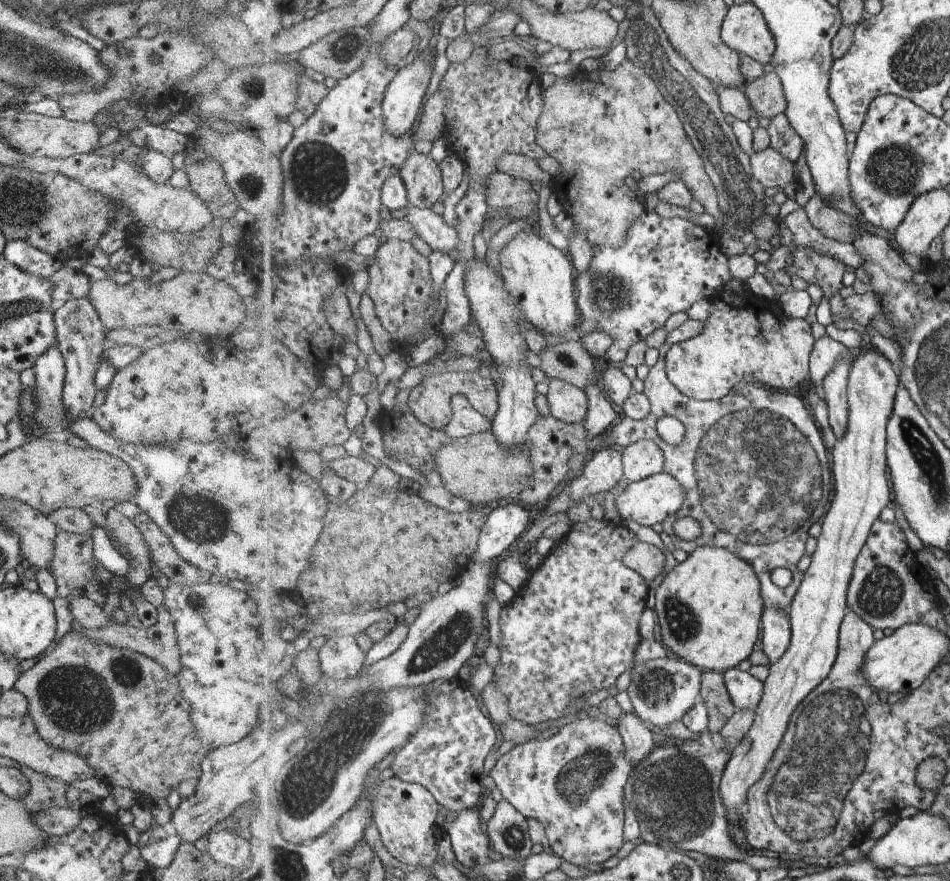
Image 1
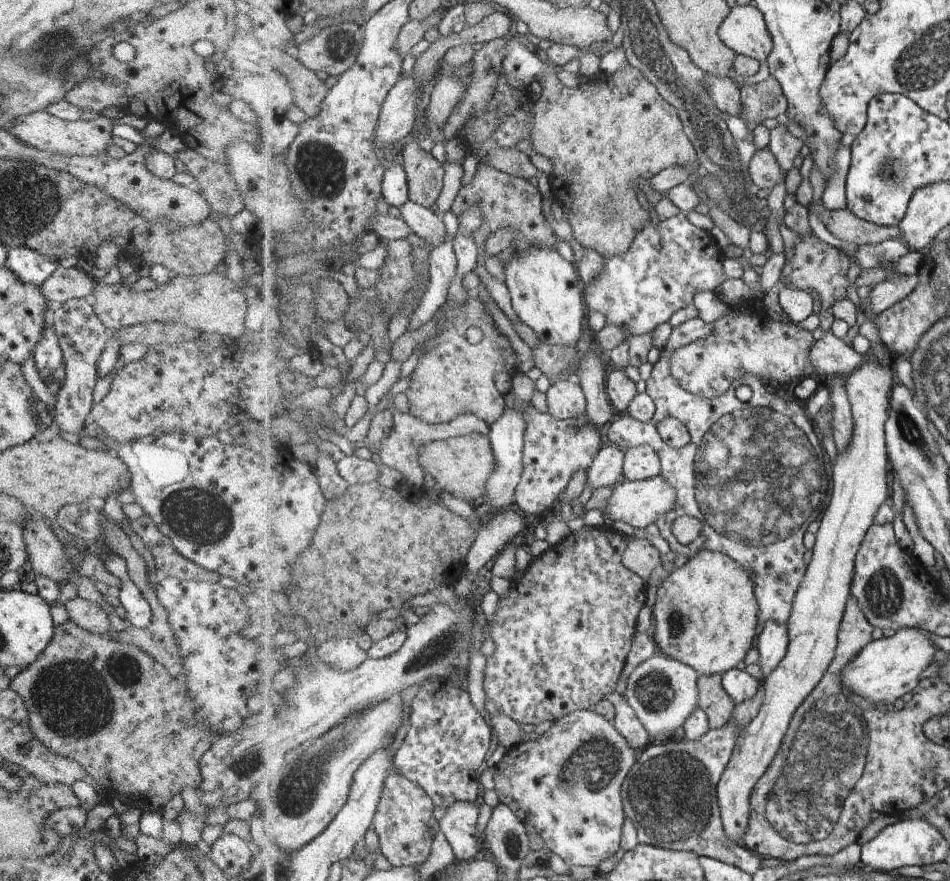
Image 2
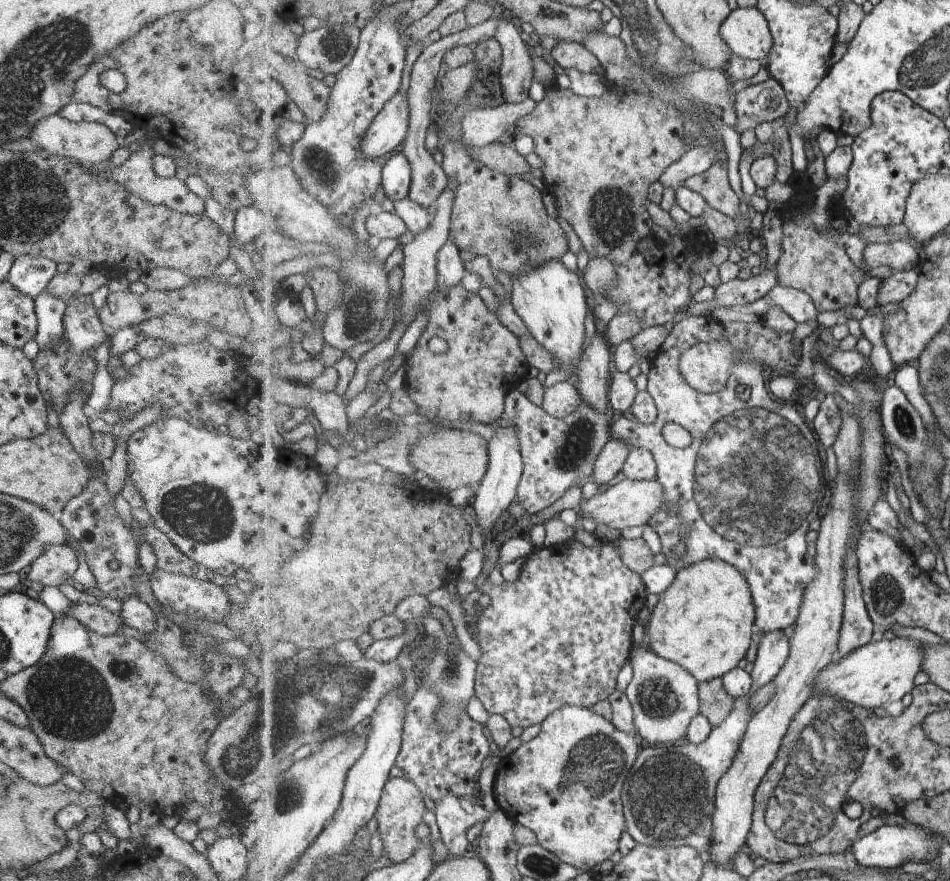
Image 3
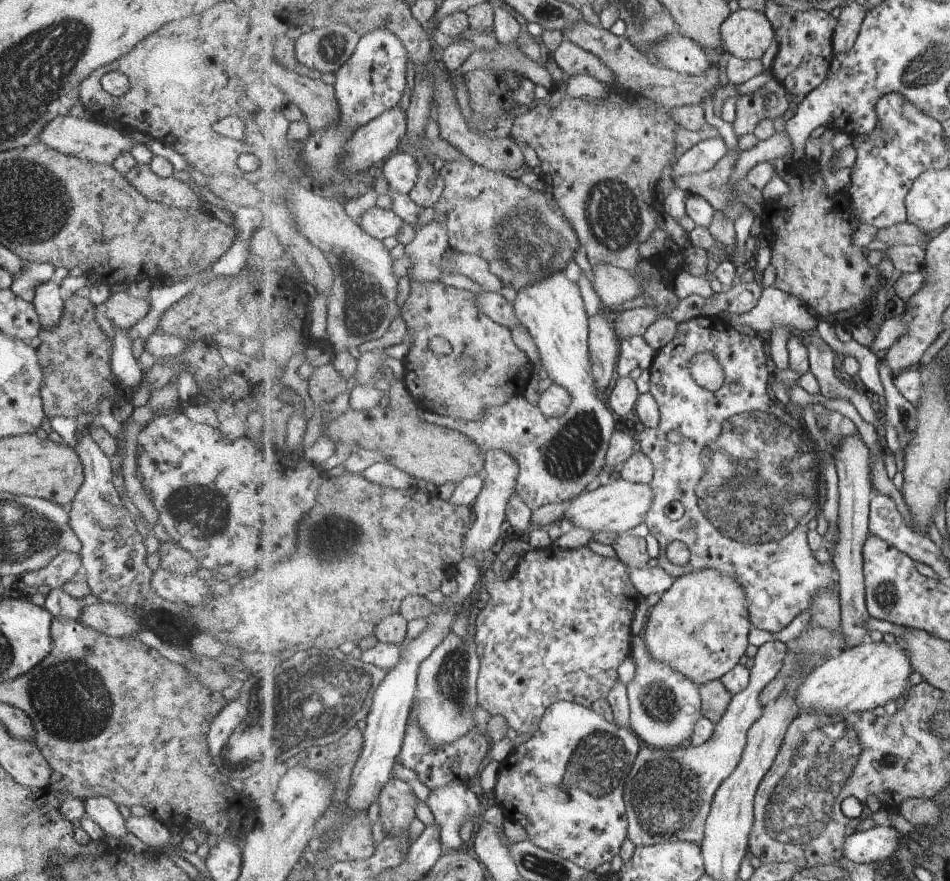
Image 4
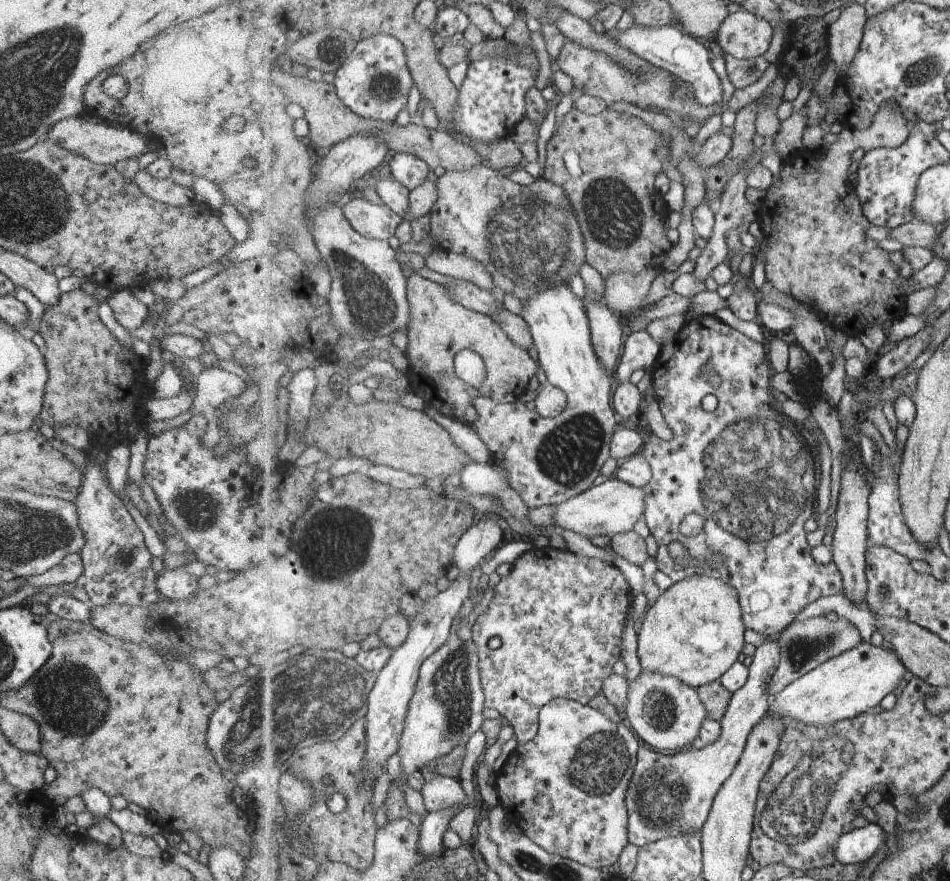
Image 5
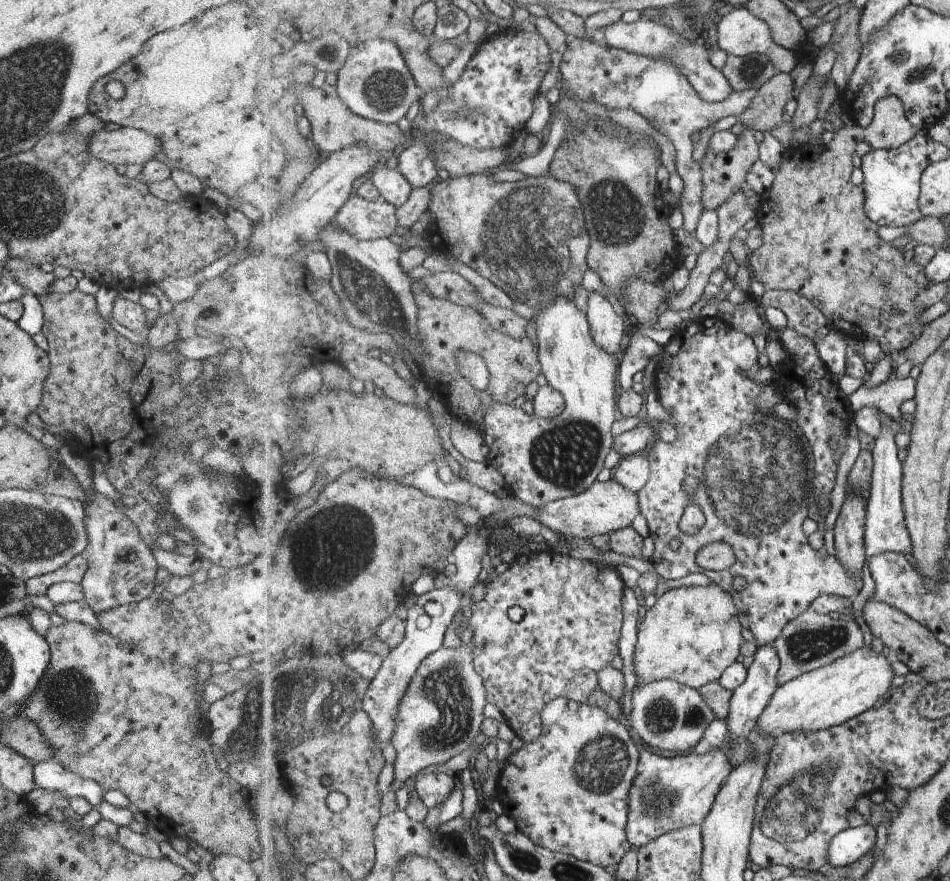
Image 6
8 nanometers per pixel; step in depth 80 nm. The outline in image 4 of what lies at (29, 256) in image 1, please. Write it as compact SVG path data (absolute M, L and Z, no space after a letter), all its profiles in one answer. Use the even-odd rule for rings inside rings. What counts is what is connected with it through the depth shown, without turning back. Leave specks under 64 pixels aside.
M24 261L19 272L12 276L10 289L13 294L31 303L36 286L51 279L53 272L55 267L48 262Z

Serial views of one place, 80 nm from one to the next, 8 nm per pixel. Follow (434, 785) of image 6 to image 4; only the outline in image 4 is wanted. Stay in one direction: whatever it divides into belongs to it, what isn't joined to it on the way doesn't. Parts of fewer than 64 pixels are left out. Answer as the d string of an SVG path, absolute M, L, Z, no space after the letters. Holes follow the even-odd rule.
M449 785L442 789L431 791L428 798L428 806L435 816L441 829L441 840L446 852L464 849L463 838L461 838L461 826L471 820L479 825L484 822L486 811L481 808L481 802L474 793L474 786Z

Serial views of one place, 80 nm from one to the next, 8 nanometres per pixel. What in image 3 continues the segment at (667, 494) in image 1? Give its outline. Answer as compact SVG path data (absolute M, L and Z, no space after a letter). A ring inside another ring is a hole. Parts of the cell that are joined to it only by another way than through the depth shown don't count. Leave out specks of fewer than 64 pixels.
M623 479L603 492L597 492L586 500L577 512L577 517L590 516L596 524L606 524L608 527L623 530L623 527L645 526L658 514L666 504L666 492L659 479L650 481L634 481Z

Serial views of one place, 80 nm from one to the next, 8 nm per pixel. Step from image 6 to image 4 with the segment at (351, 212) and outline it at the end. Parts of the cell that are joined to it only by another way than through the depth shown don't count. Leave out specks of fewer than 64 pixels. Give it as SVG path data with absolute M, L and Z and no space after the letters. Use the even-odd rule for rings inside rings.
M379 207L370 208L360 218L359 226L367 234L379 240L397 236L405 226L405 221L395 211Z

